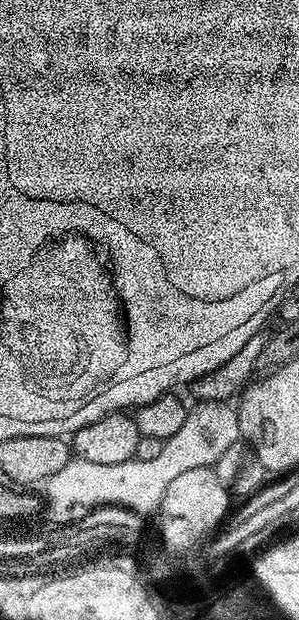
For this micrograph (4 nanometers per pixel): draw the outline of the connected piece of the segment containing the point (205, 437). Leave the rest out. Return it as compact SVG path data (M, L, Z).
M198 402L196 406L190 410L187 421L183 421L183 429L179 429L175 437L165 440L159 457L151 461L132 458L123 461L123 465L95 465L91 461L70 458L69 463L44 484L50 509L57 515L67 514L72 507L92 509L110 505L124 507L140 515L160 512L163 493L167 493L171 481L175 481L179 473L187 473L187 469L213 467L219 457L223 457L223 453L241 439L236 406L228 402Z

